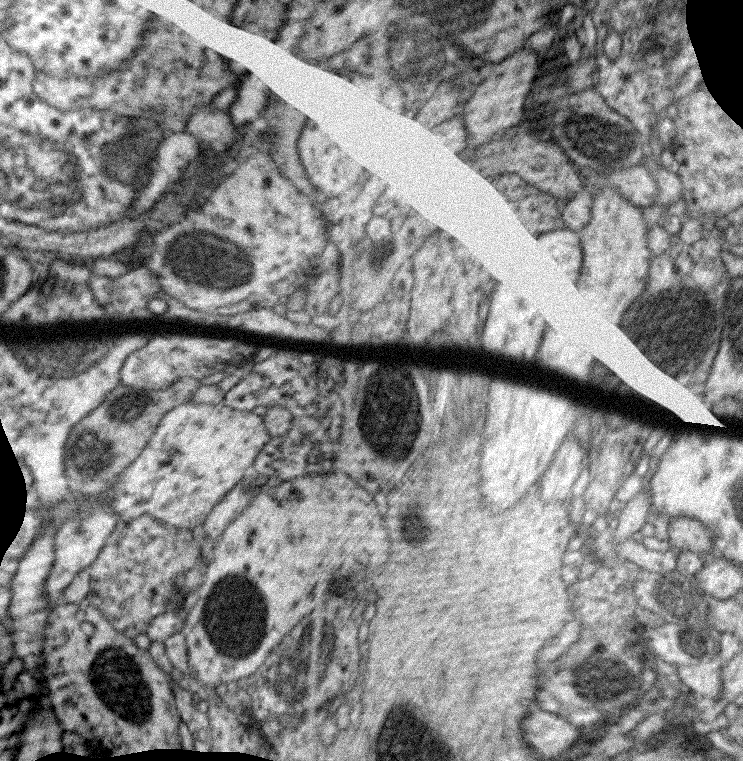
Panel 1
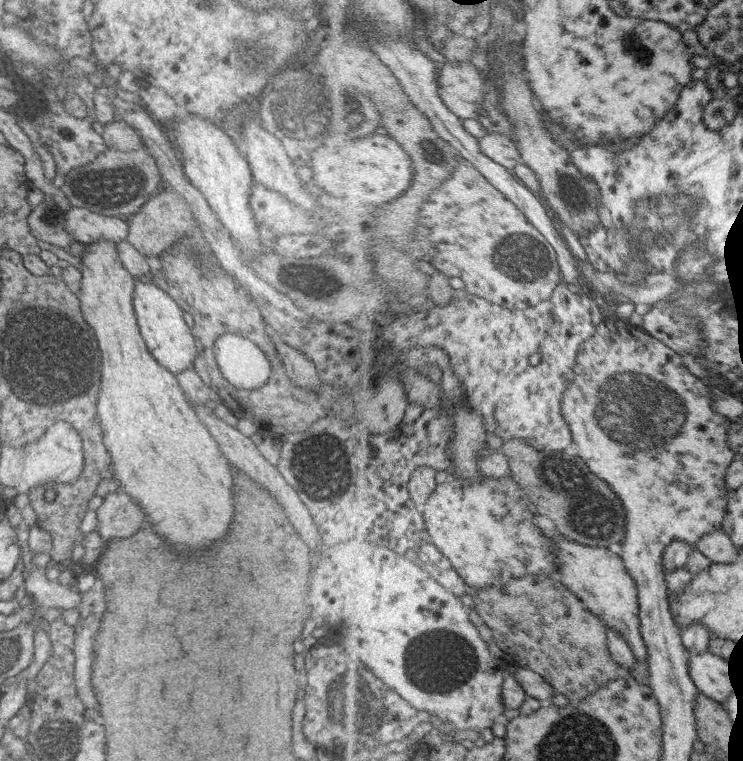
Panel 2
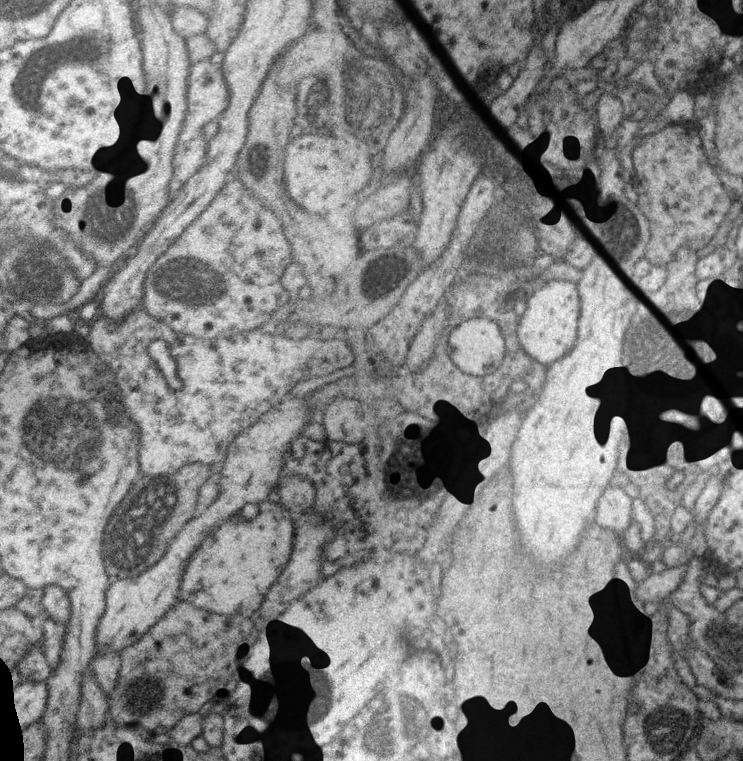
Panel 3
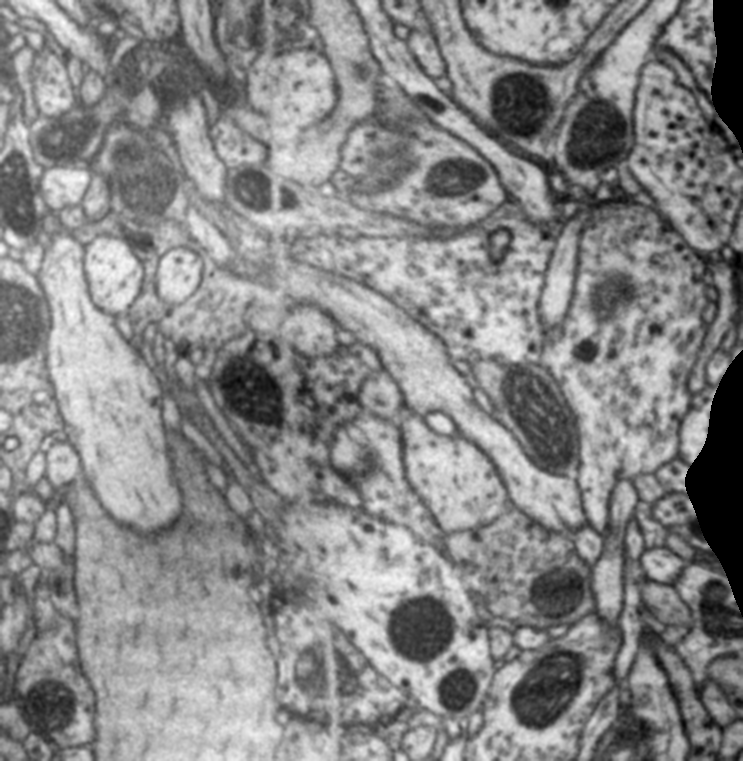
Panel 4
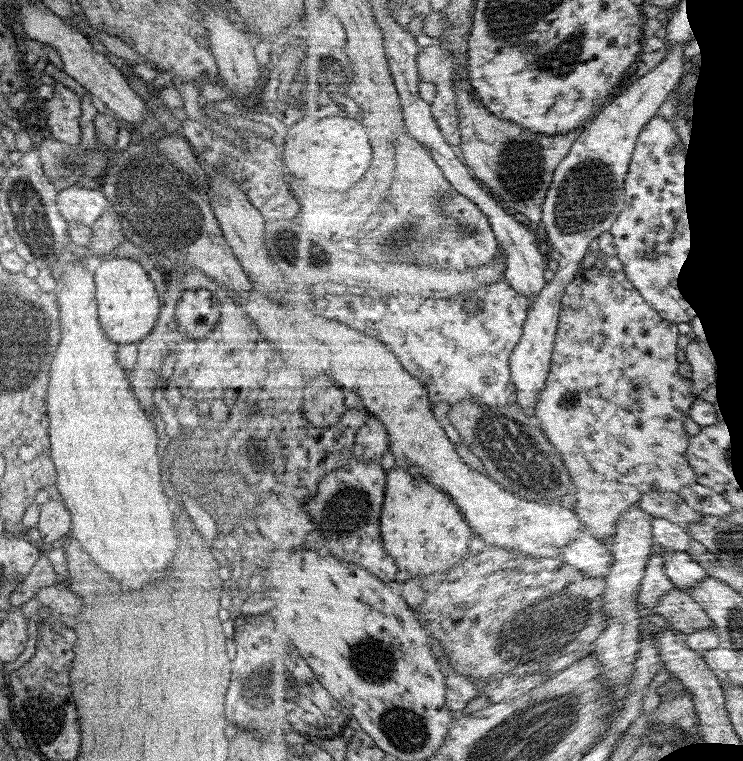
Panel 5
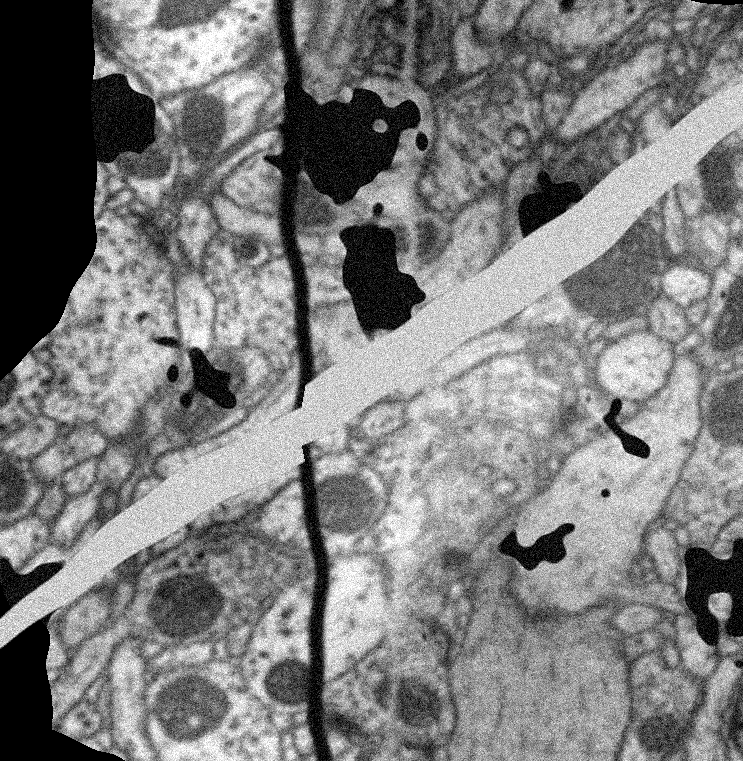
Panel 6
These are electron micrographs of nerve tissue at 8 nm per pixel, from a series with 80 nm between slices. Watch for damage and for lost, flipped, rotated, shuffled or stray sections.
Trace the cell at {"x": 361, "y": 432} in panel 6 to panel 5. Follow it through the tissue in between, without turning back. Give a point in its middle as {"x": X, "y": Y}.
{"x": 324, "y": 403}

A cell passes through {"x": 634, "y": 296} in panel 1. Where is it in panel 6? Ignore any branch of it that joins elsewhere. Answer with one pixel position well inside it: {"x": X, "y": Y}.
{"x": 577, "y": 542}

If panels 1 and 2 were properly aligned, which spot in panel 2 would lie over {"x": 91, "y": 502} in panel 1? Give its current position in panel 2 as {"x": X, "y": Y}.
{"x": 601, "y": 568}

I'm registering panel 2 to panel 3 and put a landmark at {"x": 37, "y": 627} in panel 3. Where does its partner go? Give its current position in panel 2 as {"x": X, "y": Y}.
{"x": 691, "y": 589}

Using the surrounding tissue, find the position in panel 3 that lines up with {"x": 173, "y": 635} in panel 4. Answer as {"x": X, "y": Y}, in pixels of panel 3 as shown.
{"x": 541, "y": 682}

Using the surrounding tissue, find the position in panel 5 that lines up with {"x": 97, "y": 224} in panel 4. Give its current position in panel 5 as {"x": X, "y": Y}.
{"x": 108, "y": 243}

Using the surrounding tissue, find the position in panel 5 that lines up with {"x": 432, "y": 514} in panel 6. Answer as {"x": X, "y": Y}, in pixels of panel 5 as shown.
{"x": 259, "y": 519}

